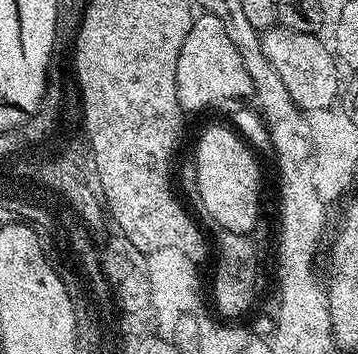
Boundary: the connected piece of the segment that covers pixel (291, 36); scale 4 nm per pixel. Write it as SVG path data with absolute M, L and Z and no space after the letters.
M277 26L267 28L260 41L262 54L266 54L266 59L270 61L270 66L274 66L274 70L278 70L278 75L284 77L284 82L300 104L309 108L330 108L337 103L342 92L342 80L340 84L340 76L336 73L338 60L319 35L302 34L298 30Z

